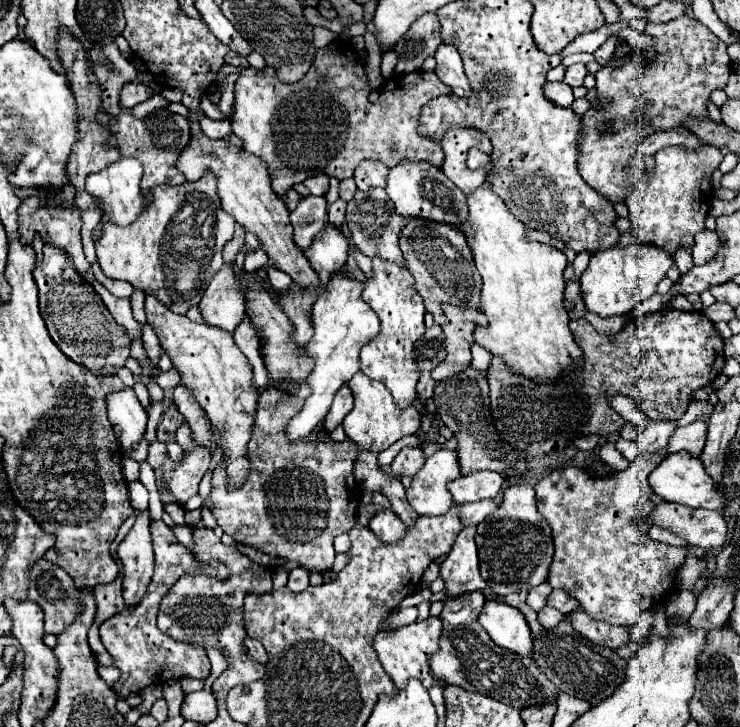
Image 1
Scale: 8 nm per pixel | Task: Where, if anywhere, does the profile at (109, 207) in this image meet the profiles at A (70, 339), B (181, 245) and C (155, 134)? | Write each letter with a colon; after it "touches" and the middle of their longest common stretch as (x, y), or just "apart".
A: apart
B: touches (128, 224)
C: touches (141, 174)

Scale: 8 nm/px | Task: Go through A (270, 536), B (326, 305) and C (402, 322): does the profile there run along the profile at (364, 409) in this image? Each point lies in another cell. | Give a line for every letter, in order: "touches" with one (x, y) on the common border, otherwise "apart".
A: touches (351, 441)
B: touches (353, 376)
C: touches (387, 390)

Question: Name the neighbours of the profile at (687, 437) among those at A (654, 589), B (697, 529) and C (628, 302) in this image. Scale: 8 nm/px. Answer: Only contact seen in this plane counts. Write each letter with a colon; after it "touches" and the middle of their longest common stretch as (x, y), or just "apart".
A: touches (670, 439)
B: apart
C: apart

